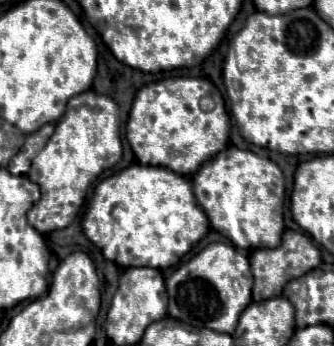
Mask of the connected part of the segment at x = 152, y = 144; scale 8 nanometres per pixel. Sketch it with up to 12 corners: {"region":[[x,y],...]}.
{"region":[[203,77],[141,87],[125,137],[143,165],[193,175],[227,147]]}

